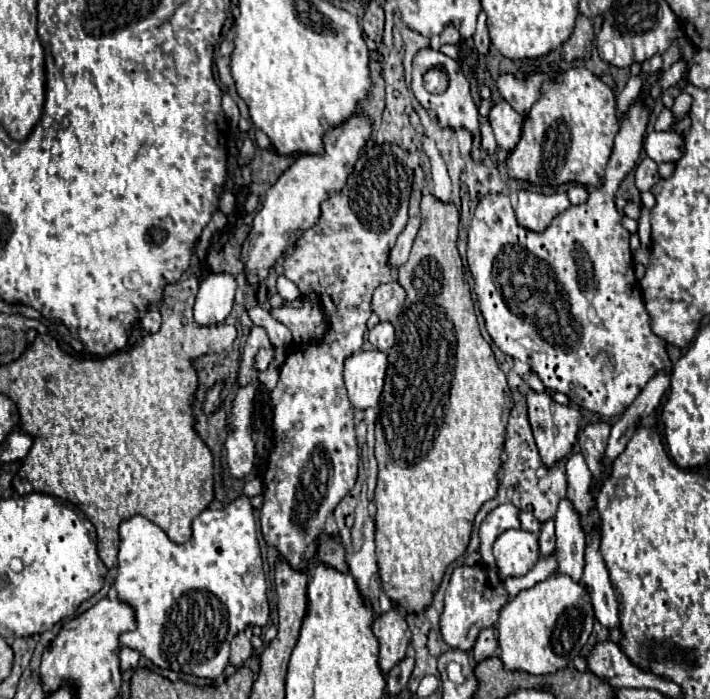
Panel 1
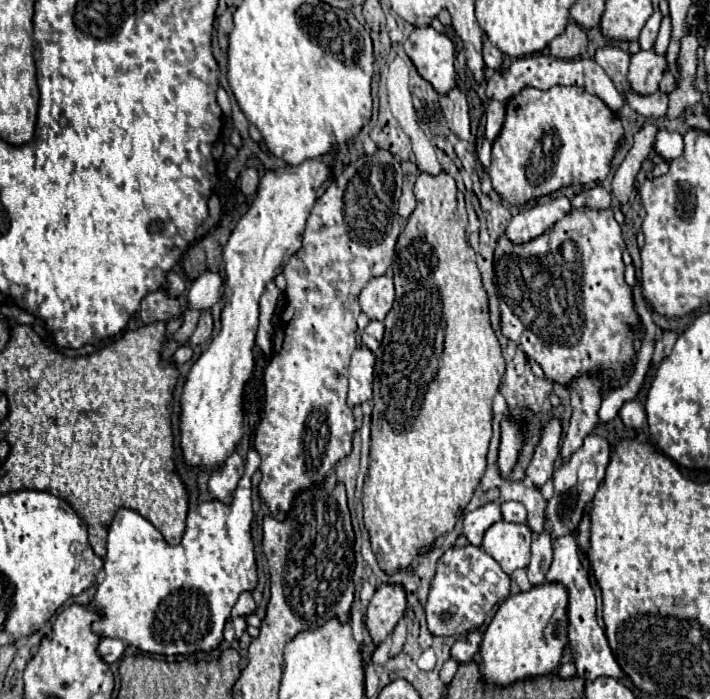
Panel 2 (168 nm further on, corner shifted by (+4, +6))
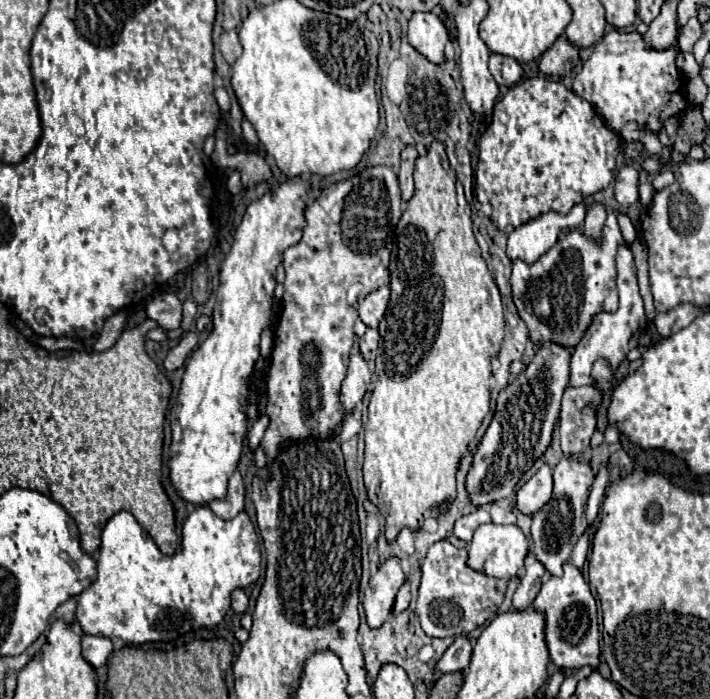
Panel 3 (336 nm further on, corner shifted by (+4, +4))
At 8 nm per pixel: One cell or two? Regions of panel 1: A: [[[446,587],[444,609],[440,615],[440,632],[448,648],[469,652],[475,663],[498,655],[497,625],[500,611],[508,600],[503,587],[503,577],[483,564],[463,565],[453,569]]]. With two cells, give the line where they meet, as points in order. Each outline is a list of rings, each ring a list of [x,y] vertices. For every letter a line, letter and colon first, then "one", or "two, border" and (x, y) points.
A: two, border (494, 627), (486, 627), (477, 635), (470, 652)

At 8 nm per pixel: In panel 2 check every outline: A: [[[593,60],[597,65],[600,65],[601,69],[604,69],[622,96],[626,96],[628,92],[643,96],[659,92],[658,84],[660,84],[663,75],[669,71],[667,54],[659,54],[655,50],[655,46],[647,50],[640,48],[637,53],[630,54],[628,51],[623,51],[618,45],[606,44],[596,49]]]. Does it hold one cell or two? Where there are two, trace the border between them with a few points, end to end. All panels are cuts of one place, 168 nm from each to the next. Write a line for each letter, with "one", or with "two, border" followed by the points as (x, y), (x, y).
A: two, border (631, 54), (627, 79), (632, 91)

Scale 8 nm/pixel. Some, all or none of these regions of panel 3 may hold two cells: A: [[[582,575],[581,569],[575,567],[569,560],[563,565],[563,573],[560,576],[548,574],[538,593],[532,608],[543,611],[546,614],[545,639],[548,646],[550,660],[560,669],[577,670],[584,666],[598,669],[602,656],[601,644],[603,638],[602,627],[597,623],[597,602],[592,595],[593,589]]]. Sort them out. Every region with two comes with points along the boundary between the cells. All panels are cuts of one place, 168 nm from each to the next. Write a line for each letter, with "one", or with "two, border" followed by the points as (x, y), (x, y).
A: one

